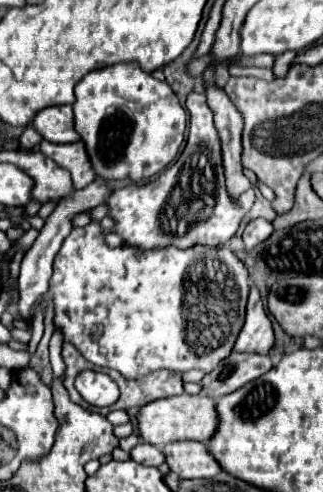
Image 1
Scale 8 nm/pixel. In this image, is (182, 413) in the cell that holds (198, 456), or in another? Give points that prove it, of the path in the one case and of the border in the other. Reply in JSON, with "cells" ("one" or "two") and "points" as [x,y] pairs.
{"cells":"two","points":[[162,448],[172,442],[177,441],[187,442],[188,440],[193,440],[200,441],[206,444]]}

